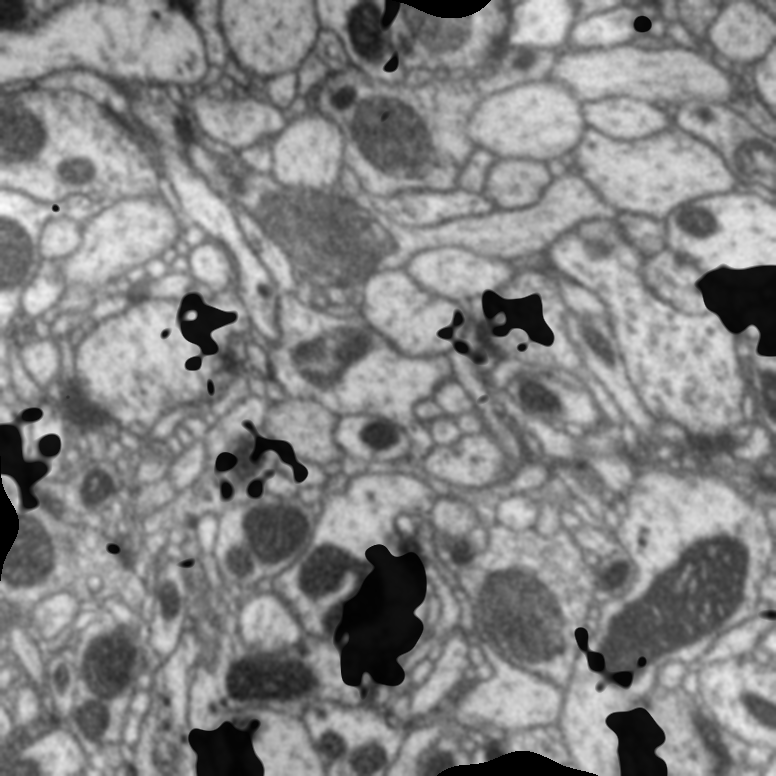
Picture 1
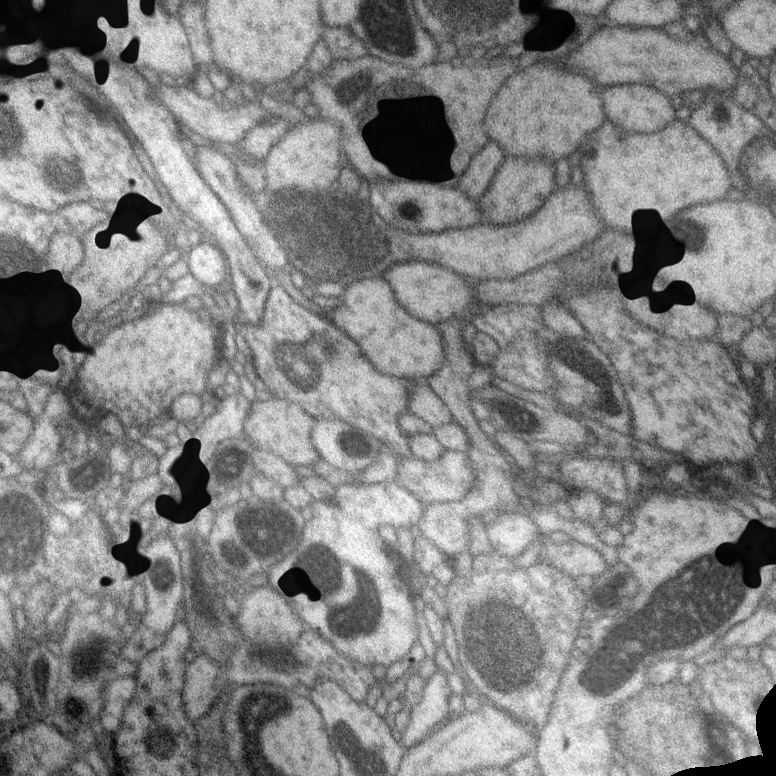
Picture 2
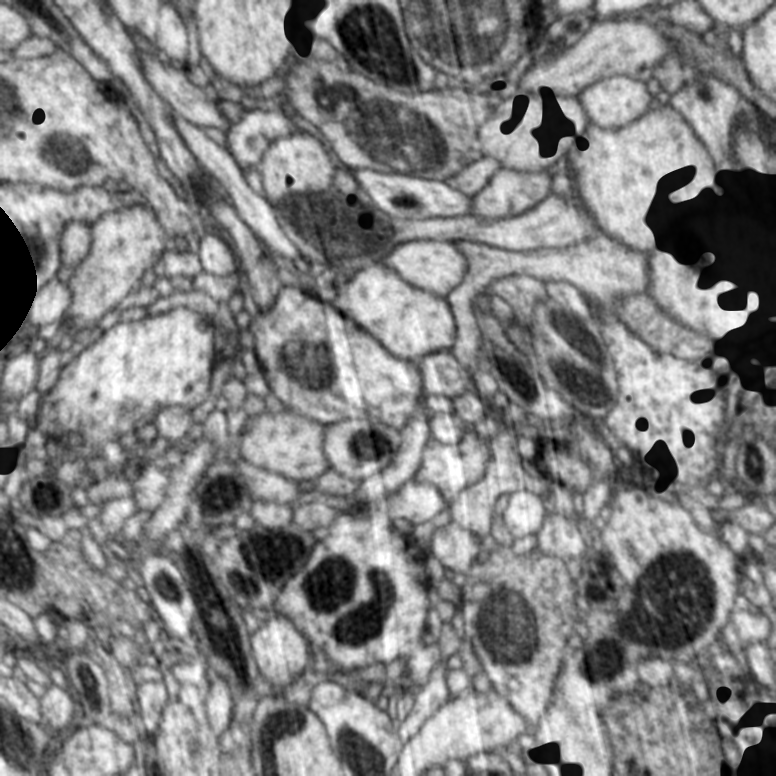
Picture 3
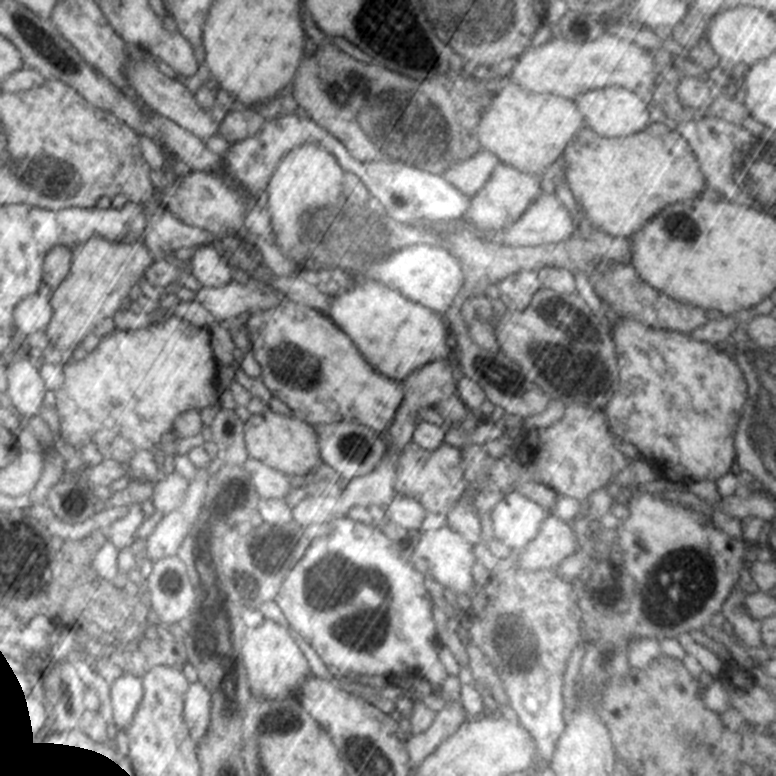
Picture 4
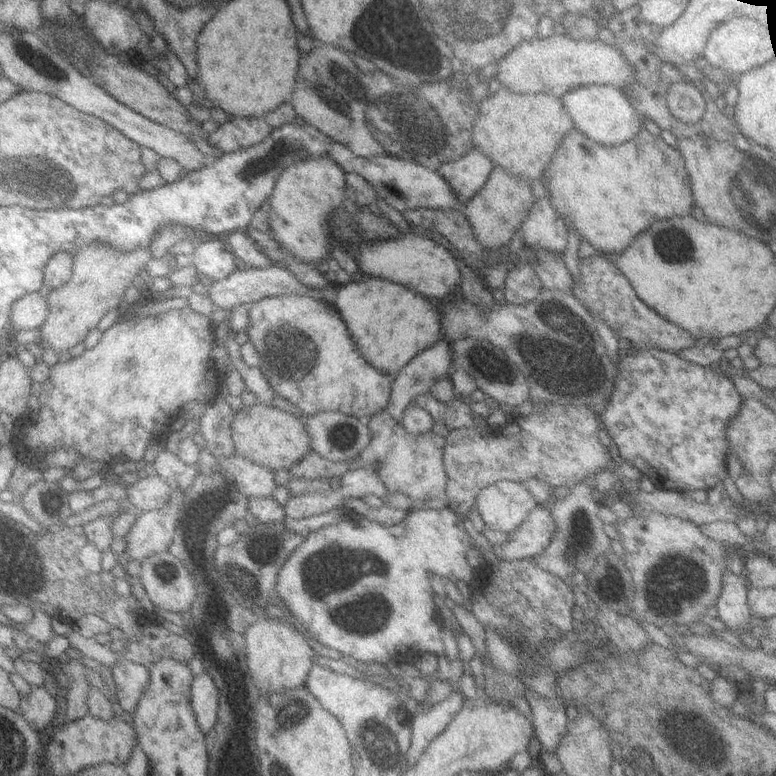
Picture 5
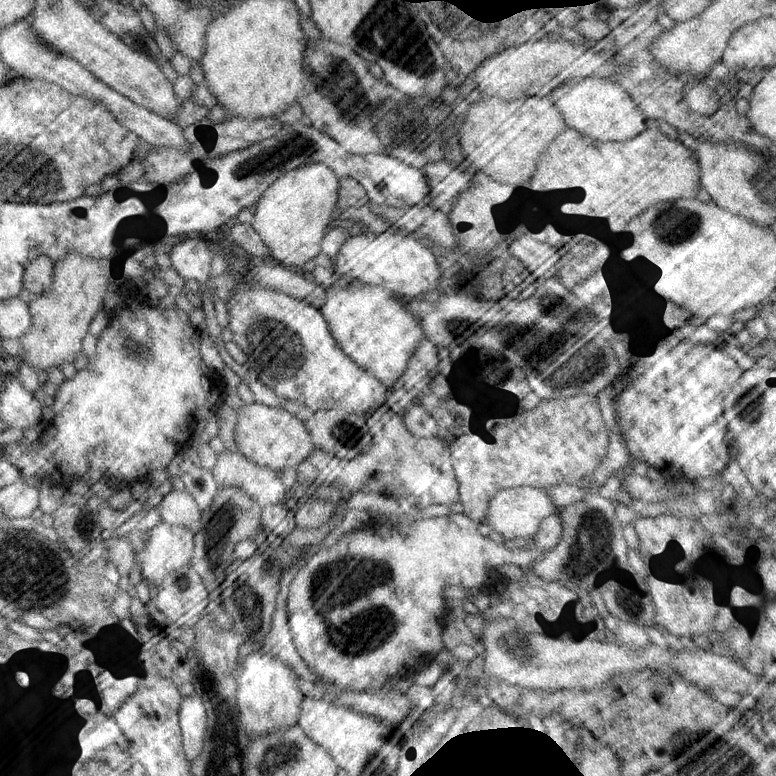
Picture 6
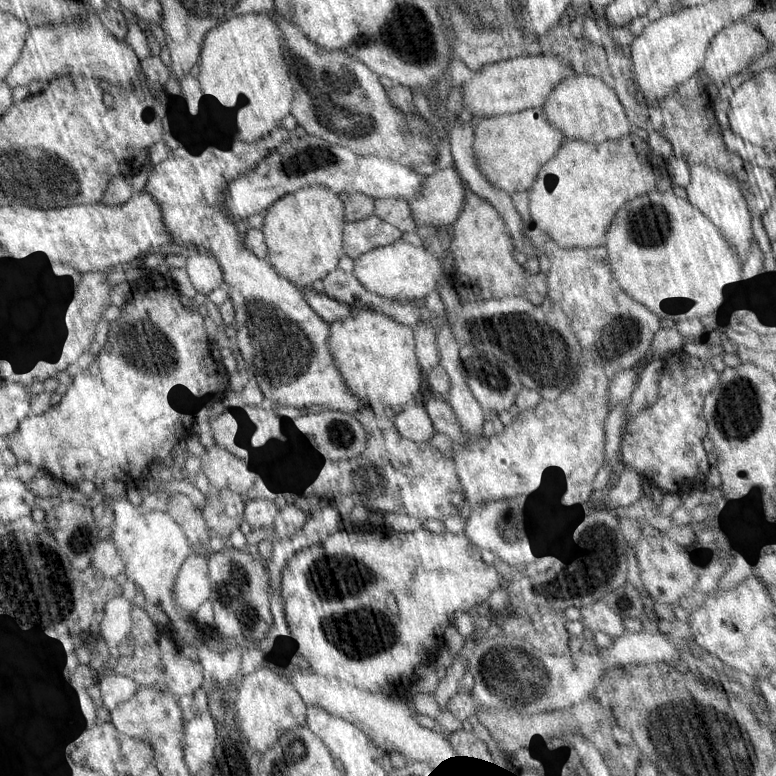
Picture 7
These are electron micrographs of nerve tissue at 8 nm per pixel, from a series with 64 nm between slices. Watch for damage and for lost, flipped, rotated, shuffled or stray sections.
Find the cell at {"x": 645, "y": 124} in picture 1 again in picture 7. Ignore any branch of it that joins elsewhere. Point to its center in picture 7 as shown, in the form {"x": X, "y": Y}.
{"x": 582, "y": 108}

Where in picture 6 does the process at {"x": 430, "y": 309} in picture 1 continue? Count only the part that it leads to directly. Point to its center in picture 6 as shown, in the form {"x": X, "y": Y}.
{"x": 372, "y": 328}

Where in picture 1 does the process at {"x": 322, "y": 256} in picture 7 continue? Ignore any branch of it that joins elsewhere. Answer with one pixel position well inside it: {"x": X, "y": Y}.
{"x": 311, "y": 152}

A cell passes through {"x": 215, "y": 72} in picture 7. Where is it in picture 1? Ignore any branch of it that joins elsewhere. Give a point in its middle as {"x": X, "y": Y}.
{"x": 268, "y": 18}

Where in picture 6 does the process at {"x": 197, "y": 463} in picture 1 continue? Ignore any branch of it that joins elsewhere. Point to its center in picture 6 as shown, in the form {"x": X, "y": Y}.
{"x": 178, "y": 507}

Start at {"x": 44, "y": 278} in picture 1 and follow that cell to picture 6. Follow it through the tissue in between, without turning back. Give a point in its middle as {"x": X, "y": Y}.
{"x": 11, "y": 319}

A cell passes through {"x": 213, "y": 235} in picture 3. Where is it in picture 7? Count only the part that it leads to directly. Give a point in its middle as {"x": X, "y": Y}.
{"x": 203, "y": 271}

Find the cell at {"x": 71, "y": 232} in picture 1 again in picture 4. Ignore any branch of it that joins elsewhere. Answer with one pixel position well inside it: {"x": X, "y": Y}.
{"x": 56, "y": 266}

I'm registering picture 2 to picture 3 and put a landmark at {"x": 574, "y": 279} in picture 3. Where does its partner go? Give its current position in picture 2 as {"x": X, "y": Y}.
{"x": 560, "y": 293}

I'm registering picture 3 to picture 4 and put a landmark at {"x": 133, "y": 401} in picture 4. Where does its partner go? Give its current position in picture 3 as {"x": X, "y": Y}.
{"x": 119, "y": 398}

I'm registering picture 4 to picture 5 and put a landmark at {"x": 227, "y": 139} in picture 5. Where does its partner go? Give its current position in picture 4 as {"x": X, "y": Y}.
{"x": 229, "y": 134}

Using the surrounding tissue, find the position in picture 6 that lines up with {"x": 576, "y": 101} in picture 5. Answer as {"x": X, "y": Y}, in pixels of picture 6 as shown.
{"x": 577, "y": 101}

